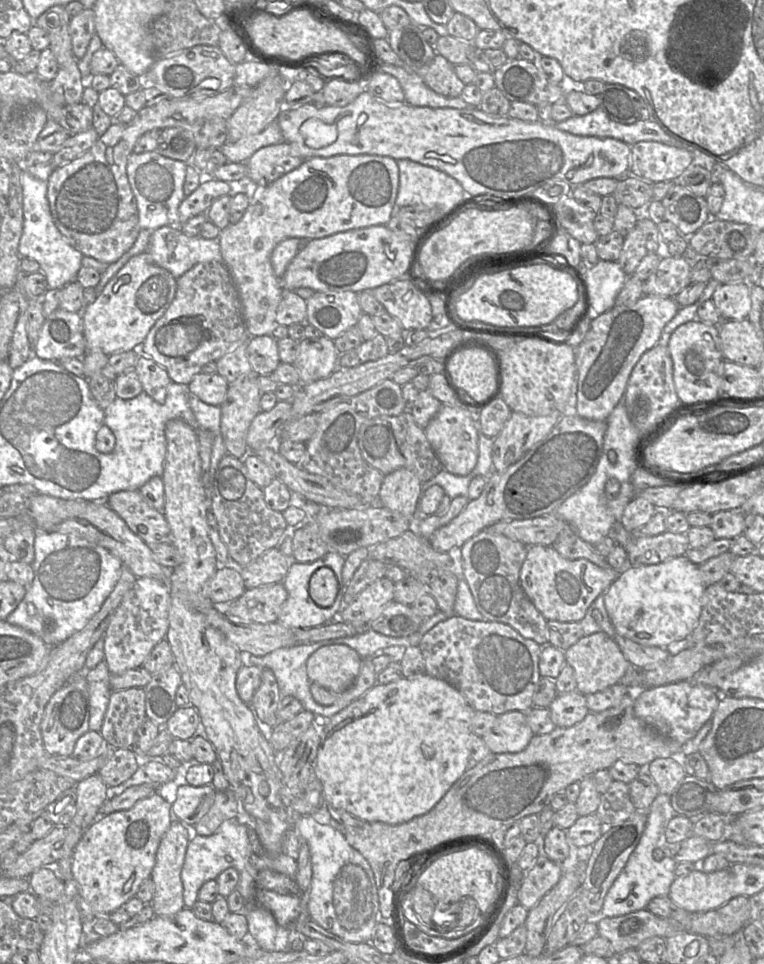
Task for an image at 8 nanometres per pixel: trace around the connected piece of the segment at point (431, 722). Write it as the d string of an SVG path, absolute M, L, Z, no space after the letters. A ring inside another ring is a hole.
M426 673L415 678L402 677L384 685L377 683L363 696L350 703L348 707L320 724L320 745L315 759L315 776L322 784L325 802L327 805L345 810L366 822L382 822L389 825L406 823L428 813L467 770L470 758L468 738L471 734L470 724L475 712L456 688L444 680Z

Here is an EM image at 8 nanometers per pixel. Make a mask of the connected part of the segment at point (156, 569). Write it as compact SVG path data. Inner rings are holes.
M37 493L31 499L28 509L38 532L77 534L106 548L111 554L120 558L137 578L155 578L165 583L170 591L170 570L157 562L150 547L131 531L124 520L107 505L106 501L65 500Z

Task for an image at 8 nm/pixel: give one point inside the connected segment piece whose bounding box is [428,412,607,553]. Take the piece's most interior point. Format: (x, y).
(559, 465)

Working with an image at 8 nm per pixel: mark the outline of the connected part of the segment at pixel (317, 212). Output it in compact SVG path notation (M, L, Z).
M368 154L307 158L299 167L274 182L257 185L242 218L222 229L218 237L221 260L238 292L248 335L270 335L276 325L276 312L283 288L273 271L271 254L278 243L288 238L317 239L352 229L386 225L396 211L398 187L397 161L388 156Z

